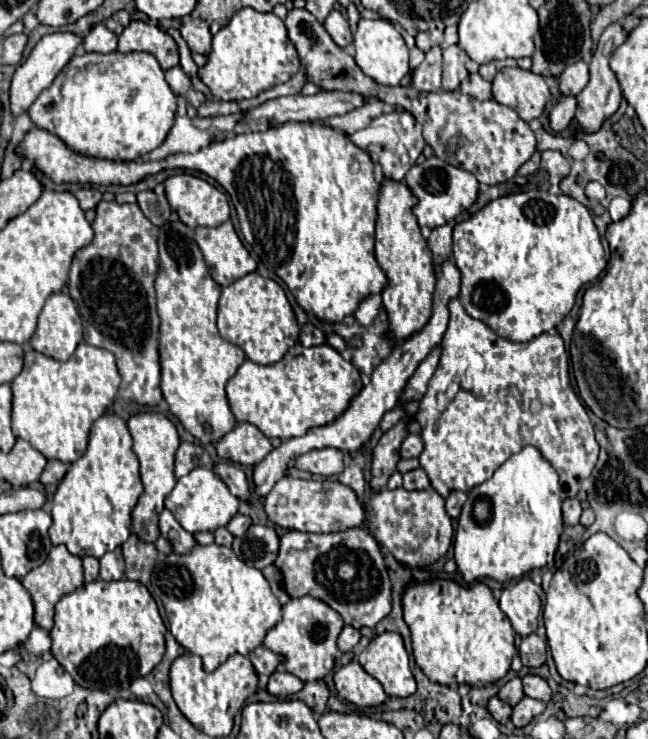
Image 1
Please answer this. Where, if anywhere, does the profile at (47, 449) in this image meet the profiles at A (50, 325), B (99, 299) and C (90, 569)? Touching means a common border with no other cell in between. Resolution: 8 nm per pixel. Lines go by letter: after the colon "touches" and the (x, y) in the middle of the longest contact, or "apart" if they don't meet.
A: touches (54, 357)
B: touches (114, 359)
C: apart

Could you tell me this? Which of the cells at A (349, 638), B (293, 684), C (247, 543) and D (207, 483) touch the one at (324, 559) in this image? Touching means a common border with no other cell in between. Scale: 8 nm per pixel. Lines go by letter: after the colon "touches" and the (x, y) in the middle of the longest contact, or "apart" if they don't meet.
A: touches (352, 627)
B: apart
C: touches (278, 549)
D: apart

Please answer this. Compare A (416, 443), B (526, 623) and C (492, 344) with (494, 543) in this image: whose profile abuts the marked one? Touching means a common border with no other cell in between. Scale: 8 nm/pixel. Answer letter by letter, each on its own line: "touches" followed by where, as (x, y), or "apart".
A: apart
B: touches (516, 578)
C: touches (519, 451)

